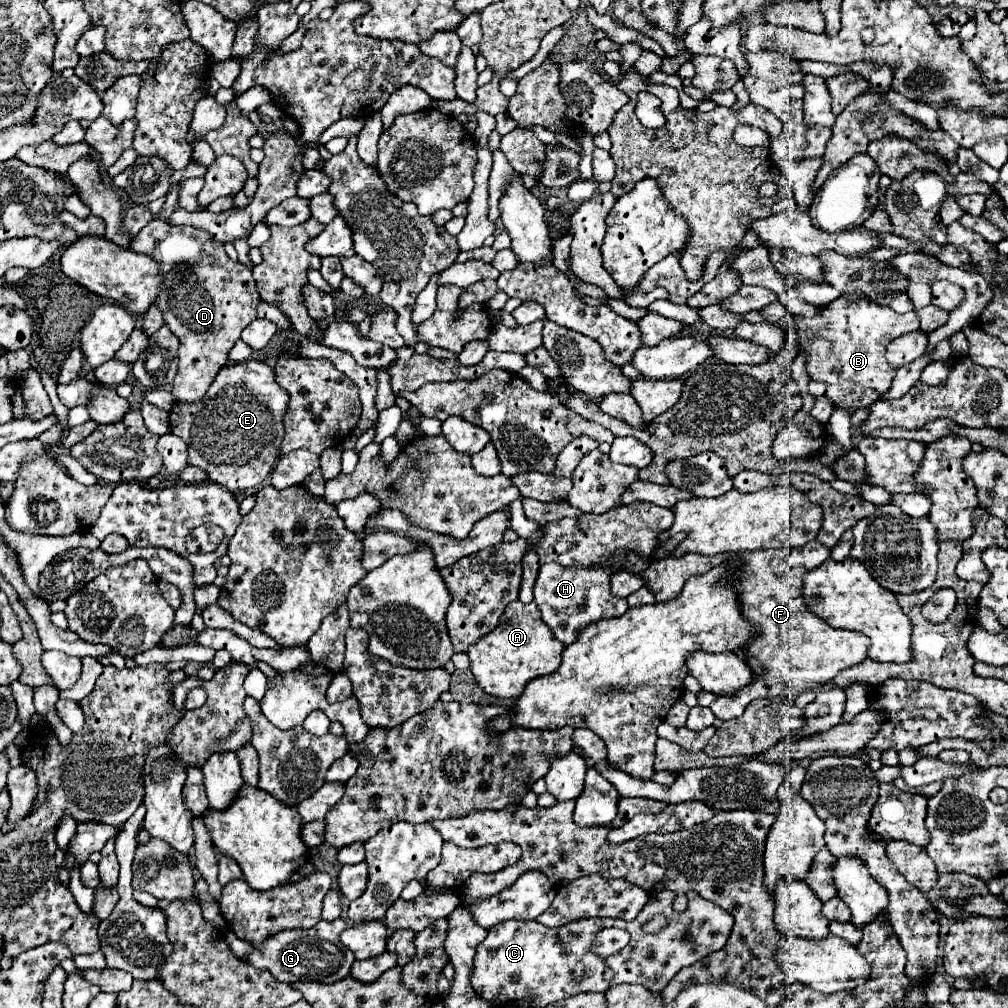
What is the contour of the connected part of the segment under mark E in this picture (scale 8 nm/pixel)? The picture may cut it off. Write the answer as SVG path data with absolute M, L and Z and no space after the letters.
M246 360L240 364L228 364L218 372L206 396L194 404L174 402L170 410L170 432L178 434L188 444L188 464L206 472L208 480L224 486L226 490L246 490L260 486L270 476L278 456L280 442L284 438L284 414L288 410L288 392L274 380L274 370L260 360Z

